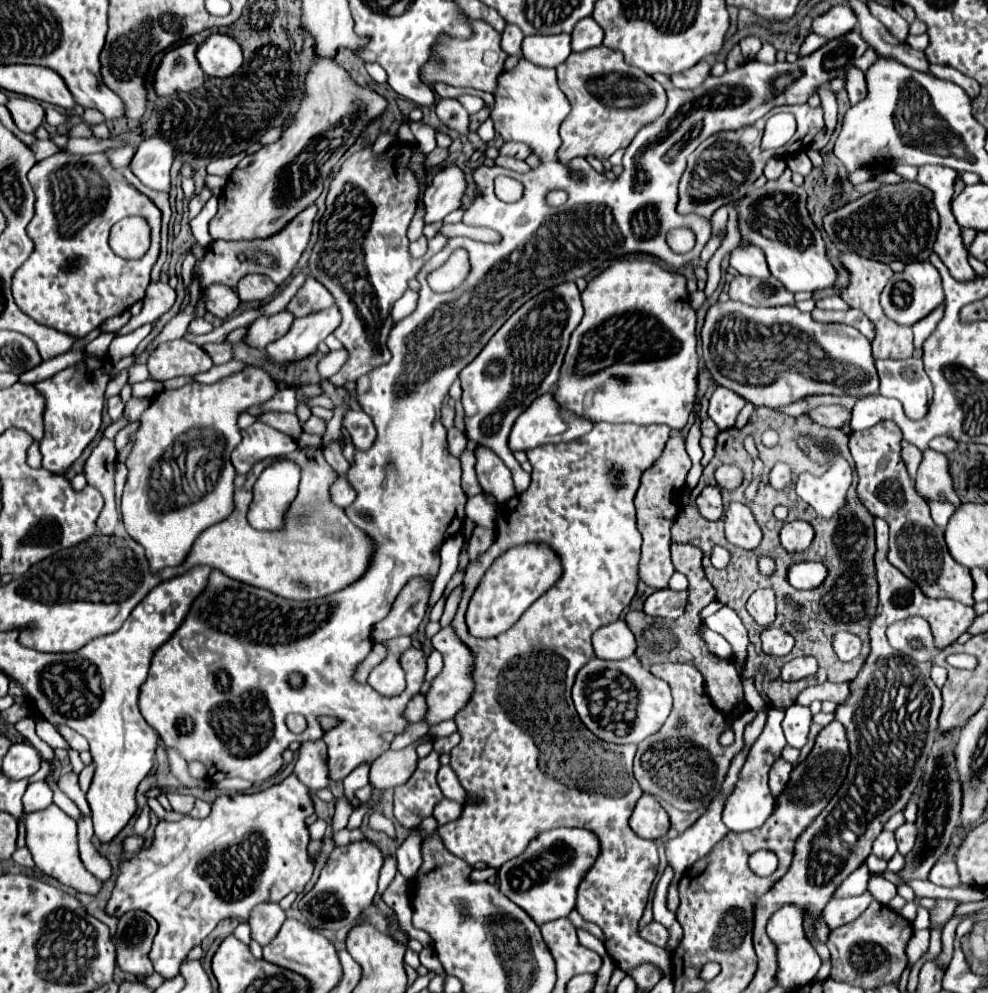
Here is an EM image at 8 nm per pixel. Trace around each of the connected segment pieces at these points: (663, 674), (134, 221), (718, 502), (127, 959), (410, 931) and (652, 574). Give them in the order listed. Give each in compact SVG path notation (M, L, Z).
M668 662L654 664L650 672L670 684L674 708L664 726L654 736L638 744L634 776L644 792L668 802L682 812L708 808L710 802L720 794L732 758L744 748L744 731L754 720L756 712L748 710L735 718L730 725L734 730L734 742L730 746L722 746L720 734L728 728L728 720L708 698L702 674L696 670L696 666Z
M140 216L122 218L112 226L108 244L122 258L142 258L150 246L150 228Z
M706 486L702 490L702 494L696 498L696 504L698 504L702 516L708 520L722 518L722 514L724 514L724 504L722 504L722 496L720 496L718 486Z
M132 910L120 916L118 932L112 938L112 942L116 946L116 958L122 970L146 976L154 972L148 952L156 936L156 930L158 924L148 912Z
M398 871L394 880L383 893L383 901L394 911L398 918L400 928L403 929L409 938L420 941L424 947L433 947L432 939L423 930L412 925L412 909L410 908L410 883Z
M670 436L660 460L652 464L642 476L638 494L636 494L636 510L638 510L638 530L642 534L642 558L640 558L640 580L646 582L650 588L664 588L668 586L670 576L674 574L674 566L670 560L670 528L674 526L678 512L680 512L680 496L686 486L686 476L692 468L690 456L684 448L682 436Z

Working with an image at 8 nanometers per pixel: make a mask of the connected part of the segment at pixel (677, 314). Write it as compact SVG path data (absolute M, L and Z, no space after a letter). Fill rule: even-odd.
M646 256L612 260L582 292L584 318L570 338L560 378L552 390L558 406L588 418L592 424L666 424L672 430L682 430L694 408L698 374L696 312L690 308L688 298L686 278L680 272L666 270Z

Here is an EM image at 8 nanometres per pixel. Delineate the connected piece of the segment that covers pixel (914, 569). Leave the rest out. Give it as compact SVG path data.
M892 420L850 434L850 454L858 472L858 498L872 516L884 518L890 526L888 560L908 576L928 598L950 598L972 606L972 576L970 570L958 564L944 542L944 530L938 528L930 516L928 504L914 490L914 480L908 476L900 456L902 432Z

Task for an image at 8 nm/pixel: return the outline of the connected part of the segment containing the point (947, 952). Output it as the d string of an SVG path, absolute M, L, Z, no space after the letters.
M952 918L944 930L942 930L942 950L944 950L944 966L950 962L952 958L952 940L954 940L954 932L956 932L956 926L962 918Z

